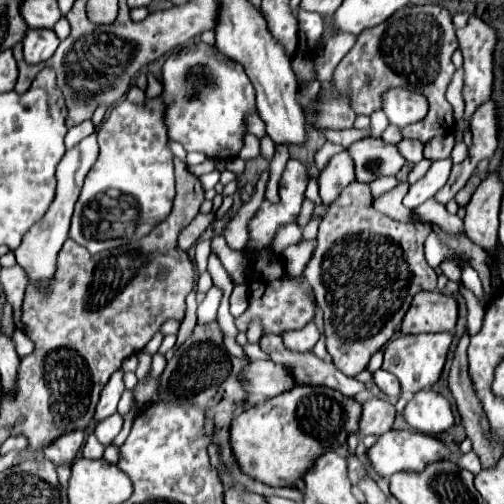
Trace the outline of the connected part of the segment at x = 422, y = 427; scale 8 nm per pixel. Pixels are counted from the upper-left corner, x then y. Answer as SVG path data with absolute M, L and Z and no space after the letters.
M422 389L406 405L404 417L420 433L440 435L454 425L452 405L436 391Z

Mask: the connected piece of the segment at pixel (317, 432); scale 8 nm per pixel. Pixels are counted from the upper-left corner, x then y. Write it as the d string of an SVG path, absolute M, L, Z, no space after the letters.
M294 385L278 397L244 409L230 423L232 455L248 477L270 487L292 487L304 471L330 447L346 441L350 431L358 431L360 403L328 387Z

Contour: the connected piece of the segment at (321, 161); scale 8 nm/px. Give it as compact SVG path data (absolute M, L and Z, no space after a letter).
M326 141L326 143L316 151L316 155L314 155L314 163L316 163L316 167L322 171L322 169L326 167L328 159L330 159L334 153L340 153L342 149L344 149L344 147L340 147L340 145L336 145L336 143Z

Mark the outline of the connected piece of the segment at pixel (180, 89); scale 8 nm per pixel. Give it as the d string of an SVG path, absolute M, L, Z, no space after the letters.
M196 43L196 45L182 49L176 55L170 55L166 59L166 63L162 65L162 83L164 83L162 99L166 105L164 125L168 127L170 139L182 143L186 151L198 151L210 159L228 161L228 159L238 157L238 153L244 145L244 135L248 133L246 115L256 111L254 87L248 81L248 75L244 73L244 67L240 63L228 59L212 45Z

